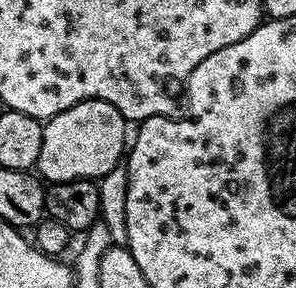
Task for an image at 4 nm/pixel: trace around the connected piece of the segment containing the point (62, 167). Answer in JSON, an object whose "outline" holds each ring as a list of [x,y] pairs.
{"outline":[[[97,98],[74,104],[70,108],[66,108],[66,112],[58,112],[53,118],[47,119],[46,126],[50,131],[50,152],[38,156],[35,169],[38,171],[39,177],[48,184],[66,180],[82,180],[83,178],[98,180],[102,176],[106,176],[106,172],[121,165],[126,154],[126,147],[130,142],[130,130],[128,134],[130,126],[122,116],[122,112],[118,112],[118,108],[114,108],[114,104],[106,104],[106,100]]]}

